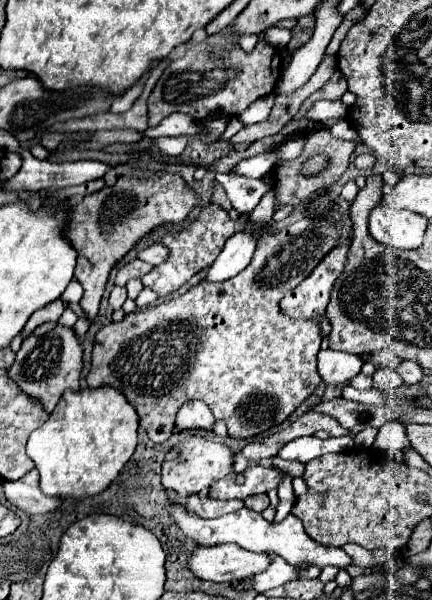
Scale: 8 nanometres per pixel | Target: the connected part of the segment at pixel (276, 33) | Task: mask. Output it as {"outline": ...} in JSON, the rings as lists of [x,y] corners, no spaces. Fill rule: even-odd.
{"outline":[[[273,26],[265,31],[265,39],[275,48],[282,49],[287,46],[292,37],[292,31]]]}

